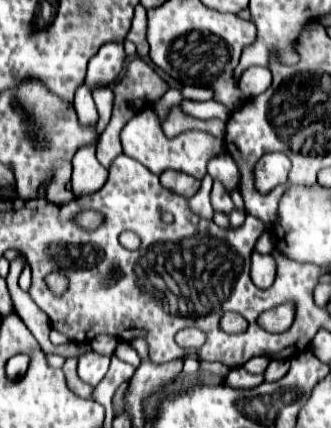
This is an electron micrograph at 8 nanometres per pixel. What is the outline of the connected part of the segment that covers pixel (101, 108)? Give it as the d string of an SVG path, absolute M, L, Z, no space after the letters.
M99 87L93 91L93 101L99 114L99 120L96 124L97 134L100 136L110 121L113 109L113 91L111 87Z

